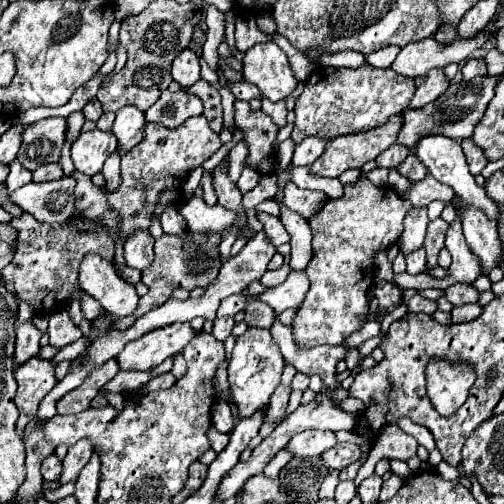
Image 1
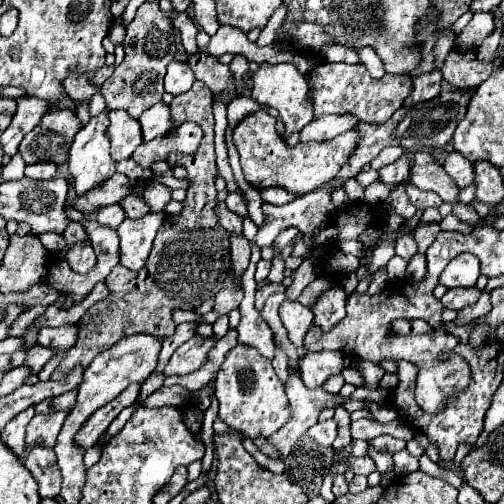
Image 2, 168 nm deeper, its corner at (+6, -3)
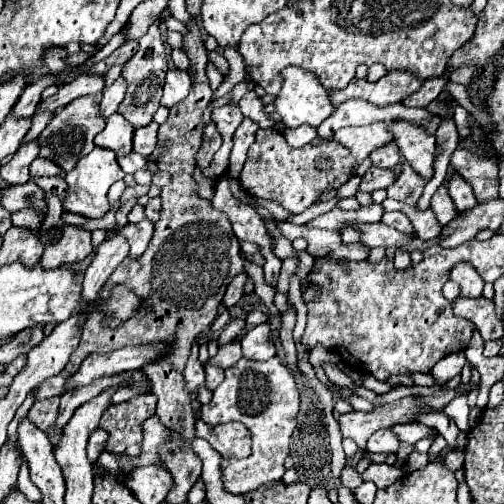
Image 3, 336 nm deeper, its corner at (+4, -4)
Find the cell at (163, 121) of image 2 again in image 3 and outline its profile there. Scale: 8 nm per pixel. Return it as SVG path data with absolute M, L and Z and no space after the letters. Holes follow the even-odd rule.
M155 121L143 129L137 129L135 137L133 137L133 151L149 157L155 149L155 143L157 143L157 129L159 129L159 125Z

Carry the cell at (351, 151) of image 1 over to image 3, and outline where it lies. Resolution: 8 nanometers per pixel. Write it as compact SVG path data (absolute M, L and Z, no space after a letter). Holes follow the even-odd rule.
M259 129L255 143L249 147L239 181L249 195L273 199L291 213L301 213L317 201L321 191L343 185L353 167L355 161L349 161L347 147L337 141L323 141L319 145L293 149L277 129Z

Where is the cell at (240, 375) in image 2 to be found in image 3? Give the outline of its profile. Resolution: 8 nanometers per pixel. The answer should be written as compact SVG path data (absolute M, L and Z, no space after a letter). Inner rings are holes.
M271 357L265 363L239 359L233 367L225 371L225 381L213 391L213 399L203 411L203 421L209 425L219 425L227 421L239 421L251 431L253 455L247 459L223 461L223 481L225 489L235 495L257 489L259 485L279 481L285 473L283 461L289 455L291 435L297 425L299 413L299 393L295 381L279 357Z

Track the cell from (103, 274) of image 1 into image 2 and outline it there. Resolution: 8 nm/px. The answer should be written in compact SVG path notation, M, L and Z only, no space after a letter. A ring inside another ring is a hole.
M89 240L75 242L75 244L69 248L69 252L67 252L67 262L69 262L69 266L73 268L73 272L77 272L77 274L87 274L87 272L95 266L95 262L97 262L95 252L93 252L93 248L91 248L91 242L89 242Z

